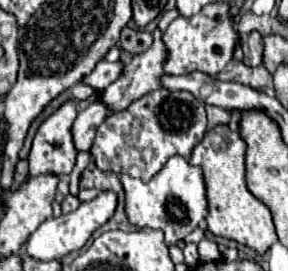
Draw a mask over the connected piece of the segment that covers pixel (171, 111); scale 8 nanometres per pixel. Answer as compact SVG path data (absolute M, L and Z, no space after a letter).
M161 87L133 101L127 109L109 115L97 129L91 145L91 157L101 171L111 171L115 175L123 173L149 181L165 167L169 157L189 157L193 147L203 141L205 129L205 103L197 101L187 91L173 93Z

